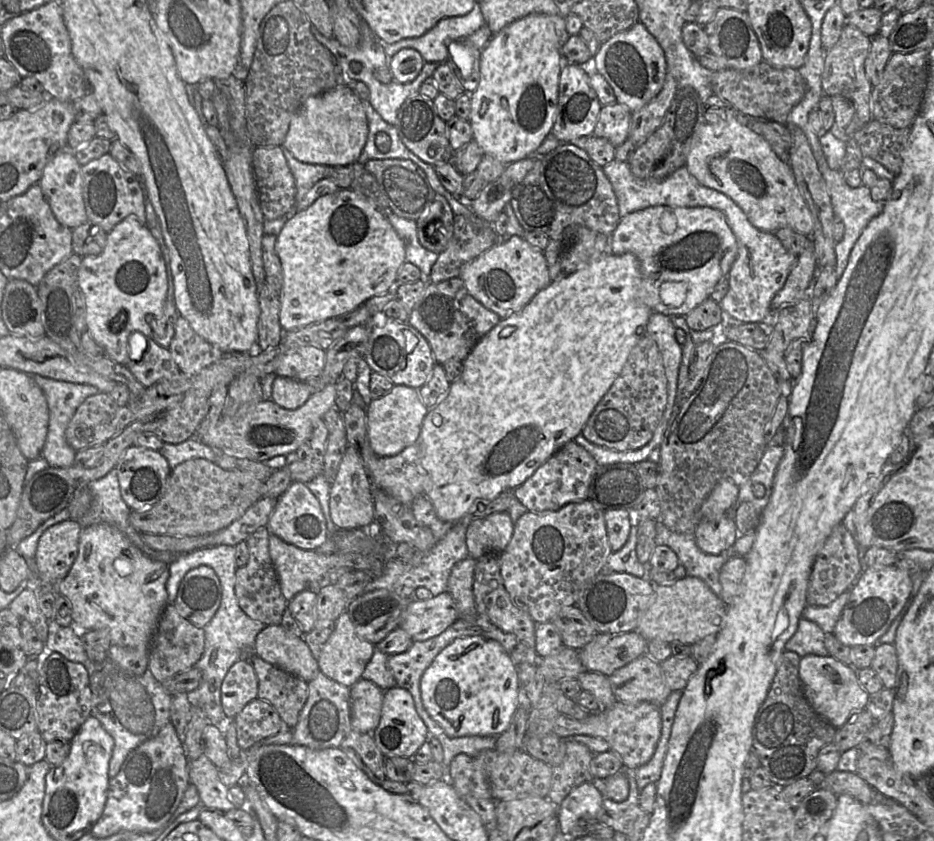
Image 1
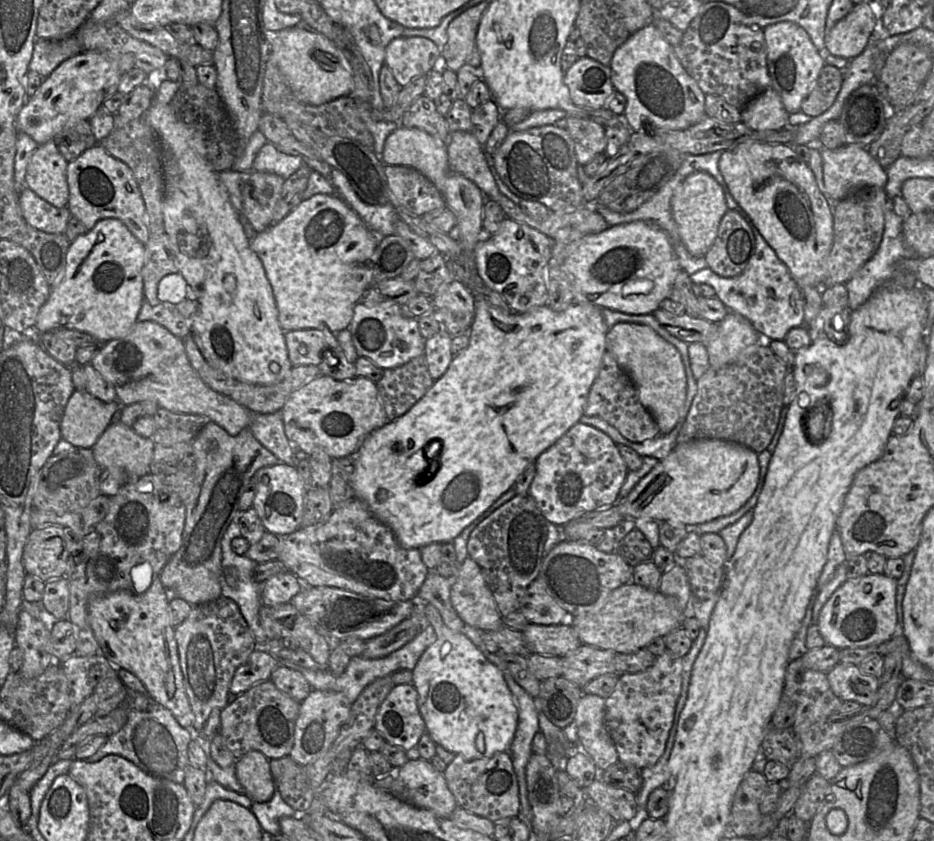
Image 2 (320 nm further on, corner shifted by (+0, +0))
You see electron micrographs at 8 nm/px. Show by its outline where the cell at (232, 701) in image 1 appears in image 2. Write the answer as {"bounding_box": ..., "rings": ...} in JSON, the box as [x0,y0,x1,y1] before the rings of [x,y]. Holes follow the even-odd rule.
{"bounding_box":[230,649,278,696],"rings":[[[264,649],[254,650],[246,662],[235,672],[230,684],[230,694],[238,696],[254,685],[270,680],[278,659]]]}

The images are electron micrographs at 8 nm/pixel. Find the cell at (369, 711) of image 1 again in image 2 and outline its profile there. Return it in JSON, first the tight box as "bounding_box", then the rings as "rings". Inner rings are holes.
{"bounding_box":[412,604,518,760],"rings":[[[424,604],[424,614],[437,638],[413,669],[412,685],[418,691],[418,708],[427,733],[436,744],[468,760],[508,752],[517,729],[518,711],[502,672],[467,636],[449,629],[432,604]]]}

